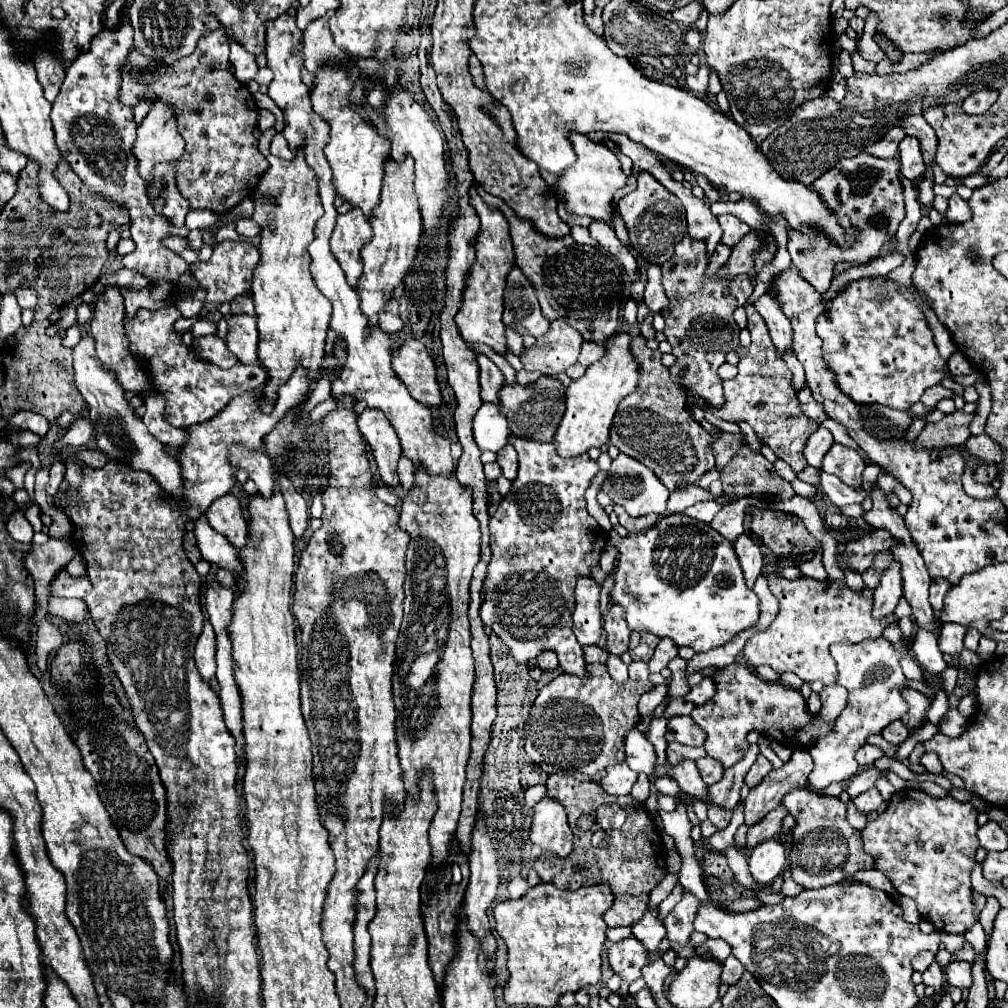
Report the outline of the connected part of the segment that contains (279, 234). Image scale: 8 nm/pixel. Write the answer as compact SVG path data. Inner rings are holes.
M300 149L294 161L284 161L274 155L268 155L266 159L270 163L270 169L264 173L264 179L260 179L258 189L264 195L276 197L276 205L266 203L264 199L256 201L252 219L262 225L262 259L254 273L252 299L258 319L258 359L260 365L268 371L268 381L264 383L264 389L256 403L260 405L262 413L272 413L278 399L278 387L290 379L298 365L306 369L308 377L318 377L324 359L324 339L328 333L330 305L316 289L308 269L310 261L306 247L312 241L314 225L324 211L316 179L304 161L304 149Z

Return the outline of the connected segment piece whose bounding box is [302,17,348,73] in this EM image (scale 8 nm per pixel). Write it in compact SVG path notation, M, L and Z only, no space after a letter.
M320 17L320 21L312 21L312 25L308 25L308 29L304 31L302 41L304 41L304 67L310 73L318 73L322 67L328 65L348 65L348 63L334 63L344 59L344 51L334 45L328 17Z

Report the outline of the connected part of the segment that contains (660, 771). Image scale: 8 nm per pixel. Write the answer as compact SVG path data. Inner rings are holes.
M684 759L684 761L676 763L676 765L672 765L670 761L666 761L662 765L656 765L656 775L658 777L666 777L666 775L672 777L680 785L682 793L690 793L690 795L694 795L694 797L698 797L698 799L704 801L706 785L704 785L704 781L700 777L700 771L698 771L698 767L696 767L694 761Z

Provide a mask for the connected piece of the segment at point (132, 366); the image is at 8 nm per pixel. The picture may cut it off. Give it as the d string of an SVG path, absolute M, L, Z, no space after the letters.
M110 287L110 289L106 289L102 293L100 301L96 303L94 319L90 321L90 333L96 339L96 357L100 359L100 363L104 365L104 369L114 371L114 375L116 375L116 379L118 379L118 383L120 383L120 387L124 391L134 391L134 393L142 395L146 391L146 387L148 387L148 381L146 381L146 375L140 369L138 361L128 351L128 339L124 337L122 319L124 319L124 301L122 301L122 295L120 295L118 287Z

